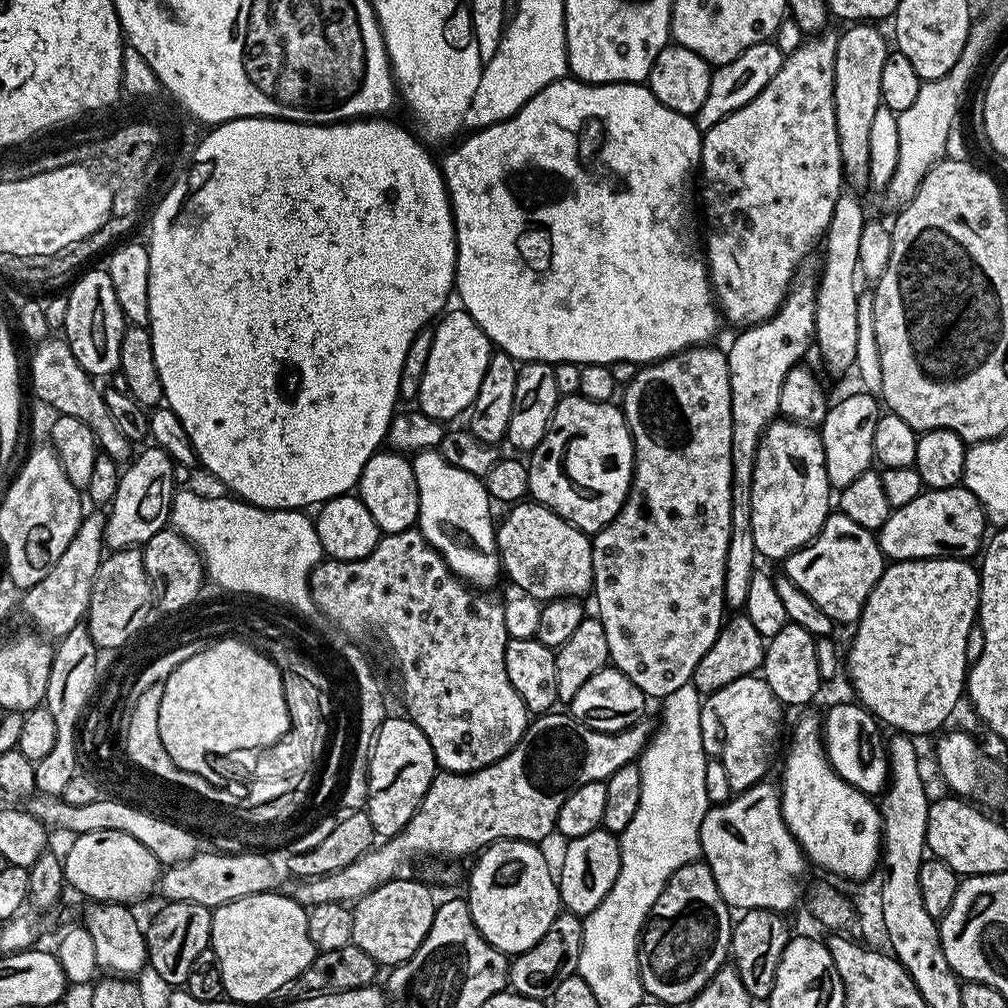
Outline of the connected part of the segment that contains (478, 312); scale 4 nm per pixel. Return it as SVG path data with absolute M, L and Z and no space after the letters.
M575 78L556 80L550 86L546 86L526 106L522 106L513 114L511 120L504 120L501 124L492 124L489 128L478 128L467 138L461 139L442 159L442 171L444 184L448 187L448 198L452 202L452 224L456 228L456 283L454 285L455 295L460 295L459 307L474 318L474 322L482 331L488 335L489 341L499 351L513 356L517 362L539 362L553 366L562 362L571 364L606 364L612 365L616 362L632 362L639 366L647 366L656 361L664 360L687 348L695 348L696 345L707 345L710 338L716 332L716 327L722 324L718 315L718 305L712 291L712 281L708 278L708 266L702 244L696 241L696 228L692 225L692 175L695 177L700 163L700 142L702 139L701 129L697 128L696 121L691 116L683 116L670 106L662 106L658 98L647 86L640 84L585 84Z

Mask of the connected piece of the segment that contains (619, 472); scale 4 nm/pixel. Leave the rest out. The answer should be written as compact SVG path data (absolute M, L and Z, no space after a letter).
M579 394L561 396L542 442L538 442L538 446L526 460L531 499L535 503L545 504L550 511L558 513L566 522L589 534L600 532L619 514L620 507L628 496L628 488L632 484L632 435L628 423L624 421L623 411L614 405L612 402L603 404L587 400Z

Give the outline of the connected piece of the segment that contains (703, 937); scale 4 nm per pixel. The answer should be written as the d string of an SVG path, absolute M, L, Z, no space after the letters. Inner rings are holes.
M703 862L682 866L666 882L658 902L654 902L640 938L640 980L644 983L645 993L664 1006L691 1002L707 986L710 978L729 963L733 923L733 913L720 896L718 882L714 882L710 866Z

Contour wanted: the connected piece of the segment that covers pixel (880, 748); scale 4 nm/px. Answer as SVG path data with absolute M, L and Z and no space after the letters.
M859 703L836 704L822 716L824 752L837 772L859 792L880 794L888 783L888 749L885 737L880 737L881 725L867 708Z

